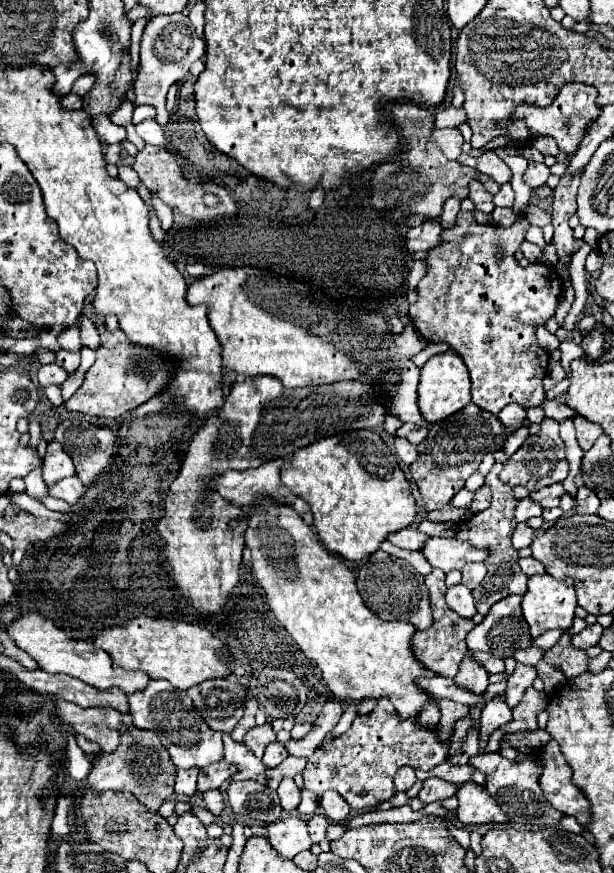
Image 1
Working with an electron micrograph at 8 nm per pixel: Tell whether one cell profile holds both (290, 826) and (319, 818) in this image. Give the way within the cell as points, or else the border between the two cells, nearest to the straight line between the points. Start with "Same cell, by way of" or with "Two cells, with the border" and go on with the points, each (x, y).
Two cells, with the border (307, 817), (306, 822), (309, 837), (311, 838), (311, 841), (314, 844)

